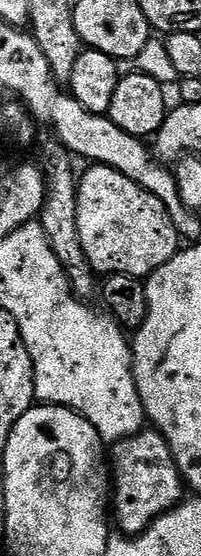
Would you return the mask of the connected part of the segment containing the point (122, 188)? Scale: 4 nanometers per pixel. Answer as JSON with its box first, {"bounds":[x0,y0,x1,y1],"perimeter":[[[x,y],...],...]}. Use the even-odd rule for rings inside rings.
{"bounds":[78,164,181,279],"perimeter":[[[92,164],[88,171],[78,178],[78,236],[82,240],[82,252],[86,252],[86,260],[97,275],[127,276],[129,278],[147,279],[155,270],[162,268],[181,249],[180,233],[174,228],[174,220],[170,220],[170,212],[146,188],[142,188],[134,180],[130,180],[122,172],[112,166]]]}

